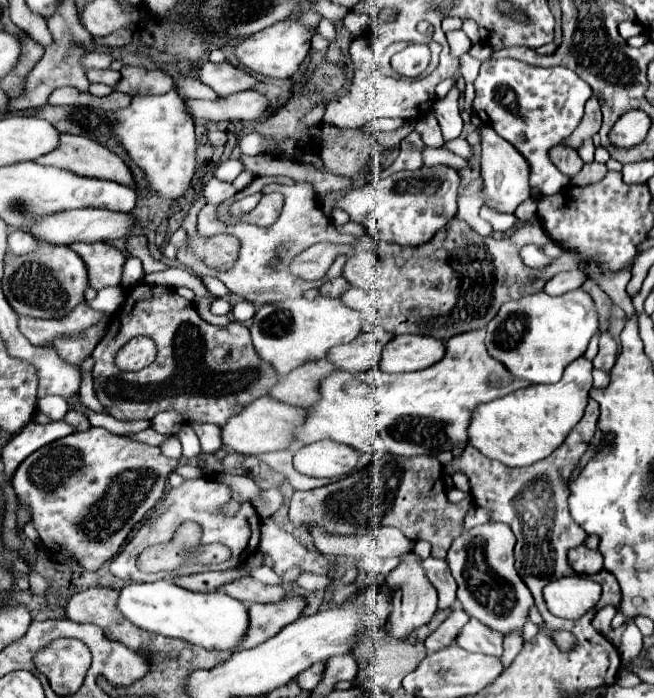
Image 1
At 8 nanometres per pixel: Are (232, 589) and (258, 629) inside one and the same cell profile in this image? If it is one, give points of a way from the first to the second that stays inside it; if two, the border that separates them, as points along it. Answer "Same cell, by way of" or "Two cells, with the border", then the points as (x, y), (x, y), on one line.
Two cells, with the border (249, 605), (253, 603), (280, 603), (283, 599), (288, 599), (291, 595)

